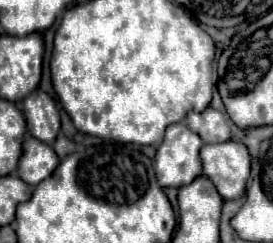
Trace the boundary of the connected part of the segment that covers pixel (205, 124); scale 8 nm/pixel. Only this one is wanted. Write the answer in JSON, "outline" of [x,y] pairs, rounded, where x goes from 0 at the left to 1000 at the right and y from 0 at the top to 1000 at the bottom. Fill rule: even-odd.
{"outline":[[[762,440],[747,465],[689,465],[674,498],[747,588],[813,588],[842,572],[842,498],[821,465]]]}

